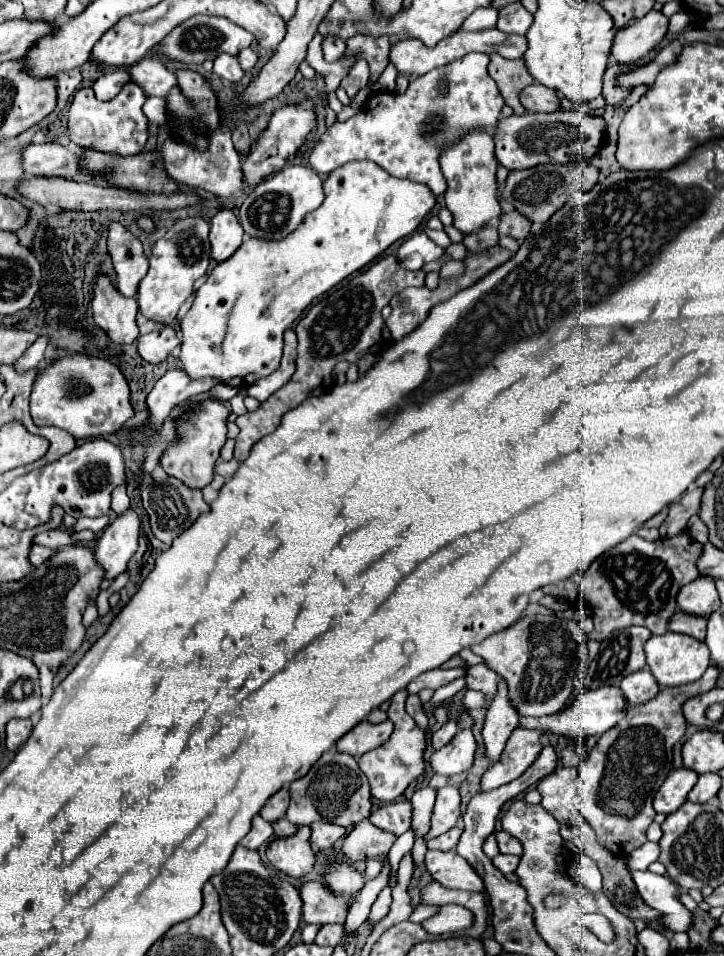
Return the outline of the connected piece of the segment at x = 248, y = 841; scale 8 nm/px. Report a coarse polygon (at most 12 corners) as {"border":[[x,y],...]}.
{"border":[[260,814],[242,840],[244,848],[258,850],[274,830]]}

